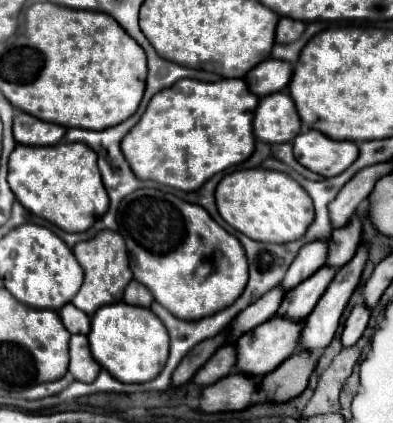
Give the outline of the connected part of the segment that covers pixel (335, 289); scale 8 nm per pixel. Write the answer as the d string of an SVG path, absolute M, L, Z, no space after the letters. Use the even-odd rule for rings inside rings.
M363 243L363 245L357 249L357 253L353 255L353 259L351 259L349 263L345 263L345 265L337 271L335 279L331 281L331 285L327 287L327 291L323 293L323 297L321 297L319 303L315 305L313 313L305 319L305 329L303 329L301 341L299 341L301 349L311 349L311 353L317 353L317 351L325 349L325 347L331 343L335 331L339 329L341 315L343 315L343 311L345 311L345 307L347 307L353 291L357 289L357 285L359 285L359 281L361 281L361 273L363 273L363 269L365 269L367 257L369 257L369 247L367 247L367 243Z

